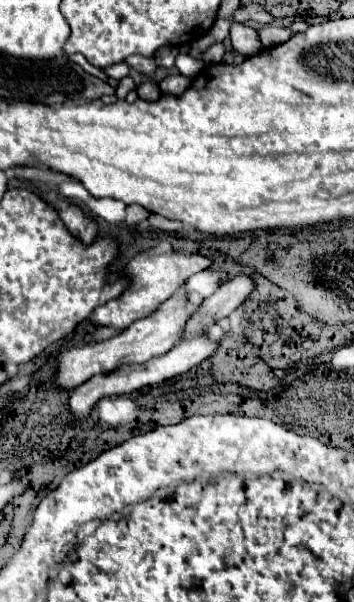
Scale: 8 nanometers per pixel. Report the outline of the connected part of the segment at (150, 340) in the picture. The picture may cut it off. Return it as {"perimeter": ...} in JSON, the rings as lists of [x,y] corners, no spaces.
{"perimeter":[[[180,292],[180,294],[172,296],[168,302],[164,302],[154,314],[150,314],[148,318],[136,320],[118,336],[104,340],[104,342],[76,346],[76,348],[62,352],[62,356],[58,360],[58,372],[56,372],[54,382],[58,386],[62,386],[64,390],[72,390],[72,388],[84,384],[86,380],[90,380],[94,374],[112,372],[122,364],[144,364],[156,356],[162,356],[182,340],[184,326],[190,320],[190,316],[192,316],[192,312],[188,306],[188,296],[186,296],[186,292]]]}

